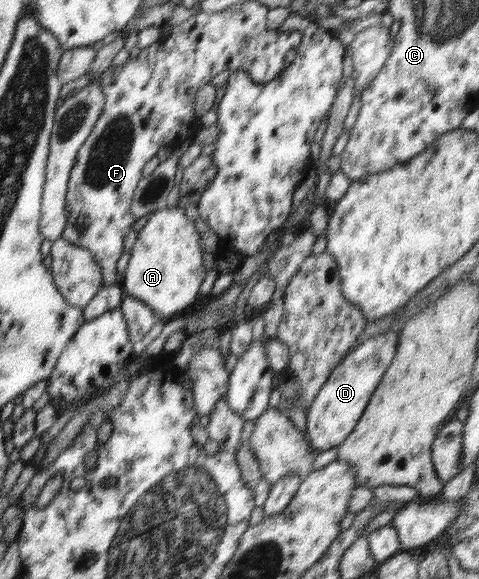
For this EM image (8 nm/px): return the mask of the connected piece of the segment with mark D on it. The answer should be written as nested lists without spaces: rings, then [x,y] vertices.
[[[389,331],[367,339],[354,351],[350,351],[330,372],[326,383],[320,388],[306,412],[307,439],[315,451],[321,452],[336,447],[352,433],[384,372],[395,358],[398,336],[399,331]]]

